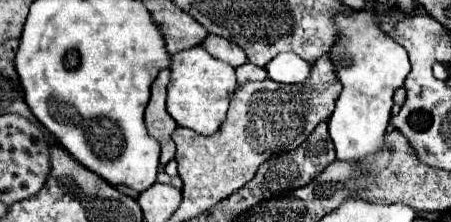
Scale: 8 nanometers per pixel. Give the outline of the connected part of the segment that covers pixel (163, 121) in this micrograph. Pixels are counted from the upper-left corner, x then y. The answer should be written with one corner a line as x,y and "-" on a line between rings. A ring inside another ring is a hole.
163,68
151,86
151,100
145,110
147,130
161,144
161,164
163,166
175,156
175,142
173,142
171,134
177,128
175,120
165,110
167,84
169,84
169,68

